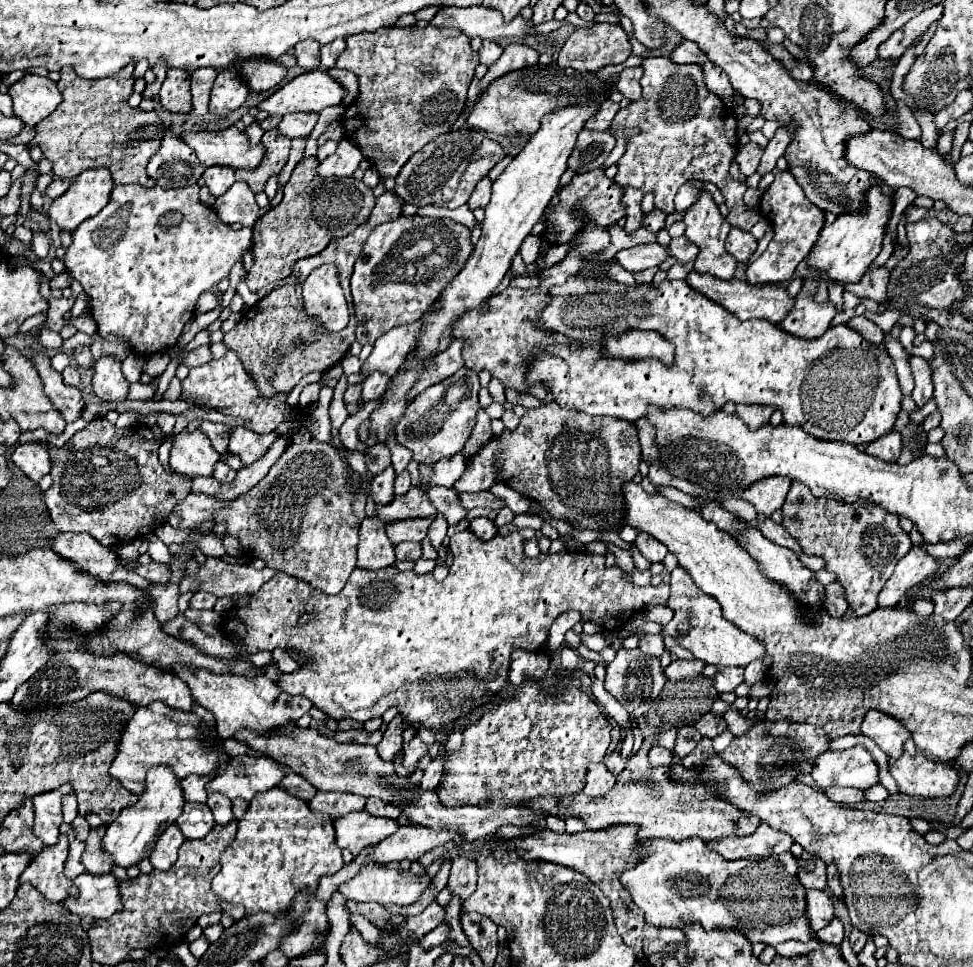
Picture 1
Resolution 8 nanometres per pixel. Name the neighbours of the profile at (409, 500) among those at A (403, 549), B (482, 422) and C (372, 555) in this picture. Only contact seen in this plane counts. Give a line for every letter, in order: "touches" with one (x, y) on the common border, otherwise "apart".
A: apart
B: apart
C: touches (381, 519)

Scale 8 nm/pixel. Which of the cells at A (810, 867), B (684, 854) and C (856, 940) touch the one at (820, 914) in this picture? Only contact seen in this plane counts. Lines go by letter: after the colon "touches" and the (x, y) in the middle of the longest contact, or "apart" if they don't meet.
A: touches (817, 889)
B: touches (806, 911)
C: apart

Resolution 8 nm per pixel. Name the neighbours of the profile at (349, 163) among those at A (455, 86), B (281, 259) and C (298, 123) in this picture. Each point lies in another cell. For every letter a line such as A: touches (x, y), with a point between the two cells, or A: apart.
A: touches (355, 146)
B: touches (331, 175)
C: apart

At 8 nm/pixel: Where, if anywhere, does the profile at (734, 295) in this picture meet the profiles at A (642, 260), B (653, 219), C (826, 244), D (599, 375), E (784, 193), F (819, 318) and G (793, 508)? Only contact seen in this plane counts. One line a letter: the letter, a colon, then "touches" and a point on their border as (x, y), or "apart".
A: apart
B: apart
C: apart
D: touches (726, 308)
E: touches (765, 283)
F: touches (788, 311)
G: apart

